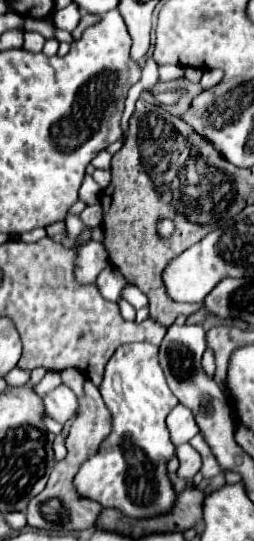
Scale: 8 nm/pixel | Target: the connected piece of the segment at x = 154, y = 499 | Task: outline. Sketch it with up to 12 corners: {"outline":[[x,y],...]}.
{"outline":[[123,344],[99,392],[113,430],[75,488],[133,518],[175,502],[157,346]]}

